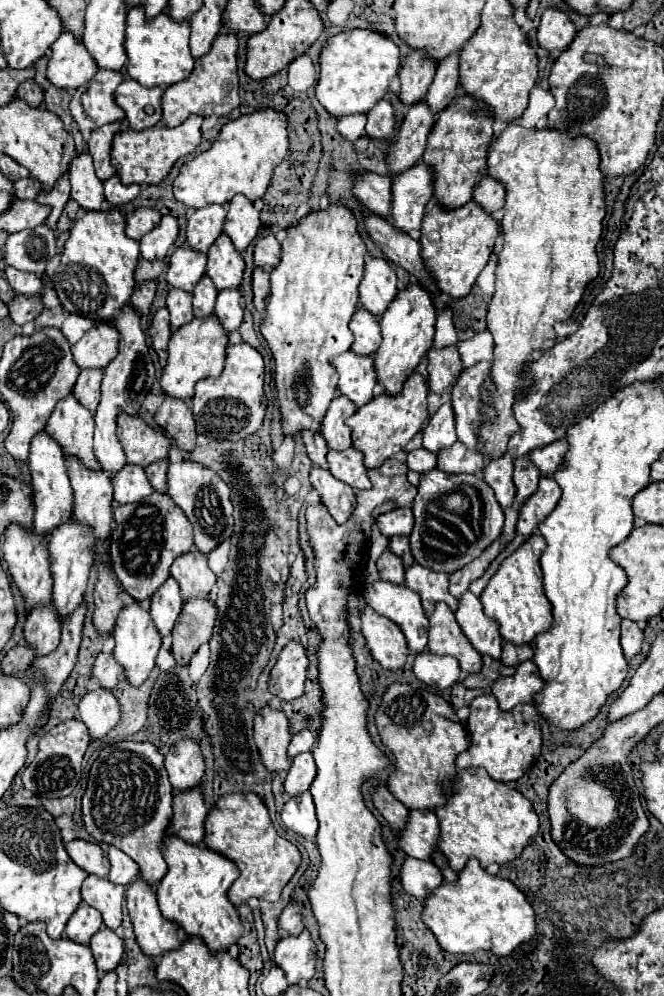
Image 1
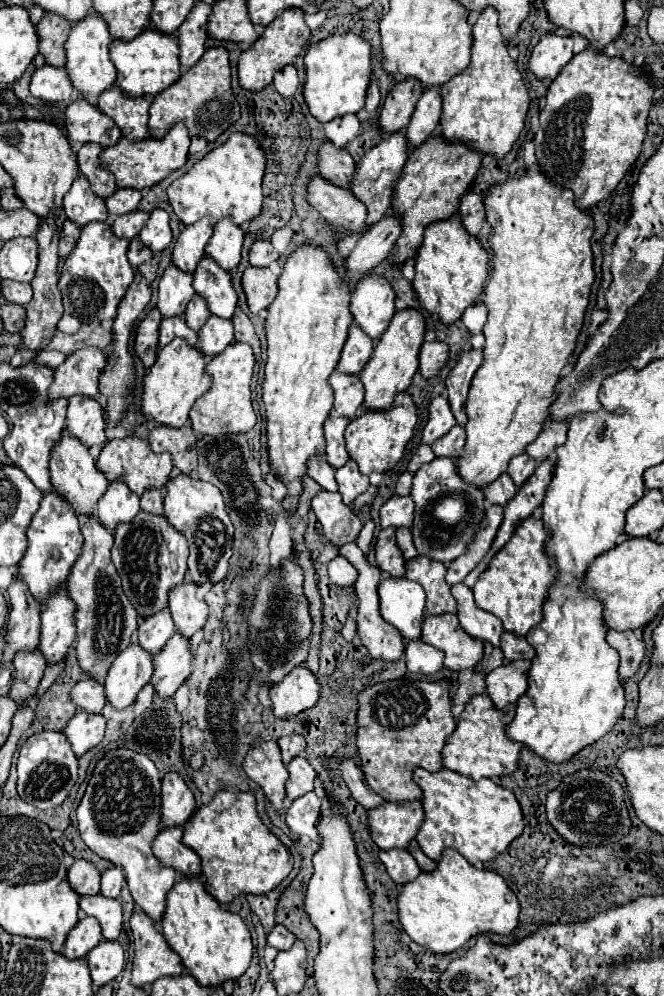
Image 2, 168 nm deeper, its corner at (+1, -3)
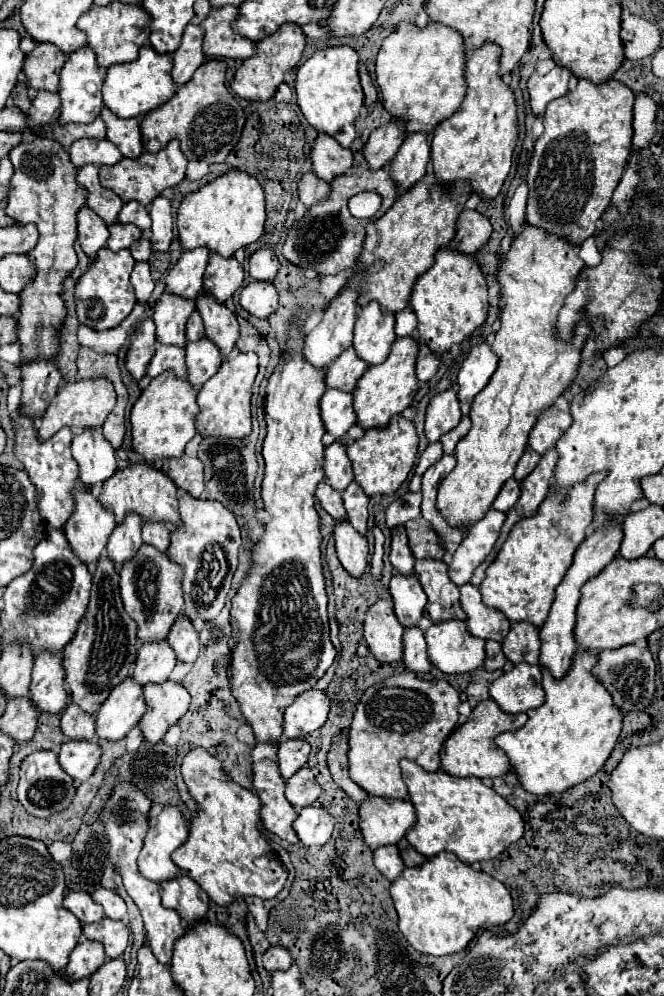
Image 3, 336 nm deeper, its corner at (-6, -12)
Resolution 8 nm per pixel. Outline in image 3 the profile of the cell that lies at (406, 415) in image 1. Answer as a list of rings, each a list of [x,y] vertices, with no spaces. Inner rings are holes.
[[[395,416],[391,424],[383,430],[367,430],[363,438],[355,440],[347,446],[347,456],[353,464],[353,480],[363,488],[367,496],[373,494],[393,494],[409,476],[411,468],[415,466],[417,456],[417,432],[411,420],[403,416]]]

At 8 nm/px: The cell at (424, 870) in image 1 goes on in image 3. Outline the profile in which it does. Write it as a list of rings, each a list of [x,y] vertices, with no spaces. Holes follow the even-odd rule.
[[[379,846],[373,850],[373,860],[379,872],[383,872],[389,880],[395,880],[403,872],[403,860],[399,856],[397,846]]]

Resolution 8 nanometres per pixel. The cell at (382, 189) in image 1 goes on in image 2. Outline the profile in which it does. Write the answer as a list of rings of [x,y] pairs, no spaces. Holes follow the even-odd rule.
[[[332,143],[320,145],[318,167],[322,177],[332,181],[332,185],[350,189],[352,179],[356,175],[356,161],[350,157],[346,149],[336,149]]]

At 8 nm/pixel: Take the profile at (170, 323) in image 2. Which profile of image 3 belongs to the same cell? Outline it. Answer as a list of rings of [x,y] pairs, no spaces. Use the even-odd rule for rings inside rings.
[[[157,346],[145,376],[155,378],[163,372],[173,372],[177,378],[185,378],[187,370],[183,366],[183,350],[175,350],[175,346]]]

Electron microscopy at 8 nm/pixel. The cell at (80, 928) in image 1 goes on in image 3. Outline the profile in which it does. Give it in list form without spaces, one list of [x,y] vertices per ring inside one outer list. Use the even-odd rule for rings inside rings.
[[[85,940],[75,946],[75,950],[69,956],[69,964],[65,966],[65,976],[71,980],[81,980],[89,978],[99,966],[105,962],[105,952],[103,946],[97,942]]]

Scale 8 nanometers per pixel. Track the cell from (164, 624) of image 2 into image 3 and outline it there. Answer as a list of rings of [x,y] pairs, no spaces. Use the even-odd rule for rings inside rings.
[[[167,640],[159,644],[147,644],[147,646],[141,646],[137,652],[131,678],[141,686],[161,684],[169,678],[175,664],[177,664],[175,654],[171,654],[171,646],[167,646]]]

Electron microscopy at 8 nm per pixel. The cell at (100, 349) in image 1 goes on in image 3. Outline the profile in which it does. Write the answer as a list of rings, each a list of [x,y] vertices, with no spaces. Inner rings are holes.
[[[103,378],[95,380],[79,380],[73,384],[61,384],[55,398],[47,406],[43,420],[37,426],[37,438],[49,440],[55,432],[59,432],[63,426],[69,426],[71,430],[89,430],[89,428],[101,428],[105,418],[115,406],[115,390],[111,388],[111,382],[103,382]]]

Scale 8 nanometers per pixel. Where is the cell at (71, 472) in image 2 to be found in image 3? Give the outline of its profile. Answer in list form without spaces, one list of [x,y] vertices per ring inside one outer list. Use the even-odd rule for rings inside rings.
[[[79,486],[75,488],[75,514],[67,522],[67,542],[73,554],[87,566],[95,568],[101,552],[107,546],[111,532],[115,530],[115,518],[111,512],[103,510],[93,494],[83,494]]]

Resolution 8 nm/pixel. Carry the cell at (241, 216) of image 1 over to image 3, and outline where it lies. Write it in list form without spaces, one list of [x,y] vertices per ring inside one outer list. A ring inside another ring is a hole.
[[[211,254],[203,276],[201,292],[207,292],[219,304],[225,304],[241,284],[243,266],[235,258],[221,258],[219,254]]]

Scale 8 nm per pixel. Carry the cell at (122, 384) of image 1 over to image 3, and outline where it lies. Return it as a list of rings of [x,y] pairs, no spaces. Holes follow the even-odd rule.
[[[135,262],[135,268],[131,272],[131,284],[135,288],[137,302],[145,304],[153,292],[153,278],[149,274],[149,262]]]

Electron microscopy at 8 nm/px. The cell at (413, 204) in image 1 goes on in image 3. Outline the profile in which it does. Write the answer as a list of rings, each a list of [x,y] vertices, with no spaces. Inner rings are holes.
[[[351,280],[351,286],[331,302],[319,326],[307,334],[303,356],[311,366],[323,370],[343,350],[351,346],[353,324],[359,310],[355,300],[357,300],[357,282]]]

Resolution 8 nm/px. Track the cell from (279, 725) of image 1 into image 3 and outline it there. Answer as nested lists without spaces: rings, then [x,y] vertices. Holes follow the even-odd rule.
[[[271,760],[253,764],[253,786],[257,788],[257,796],[261,800],[259,816],[265,830],[289,844],[299,844],[299,838],[291,828],[297,812],[285,798],[285,782],[279,776],[277,764]]]

